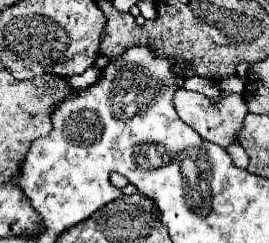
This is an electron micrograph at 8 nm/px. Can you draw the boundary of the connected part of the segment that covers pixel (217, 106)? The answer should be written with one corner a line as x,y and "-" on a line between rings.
180,88
174,92
174,108
178,112
178,116
192,124
196,128
198,134
202,134
204,140
210,140
222,148
226,148
228,144
236,142
238,130
242,126
242,120
248,112
246,102
242,98
242,94
222,94
218,100
210,100
208,96
200,94
200,92
192,92
186,88

